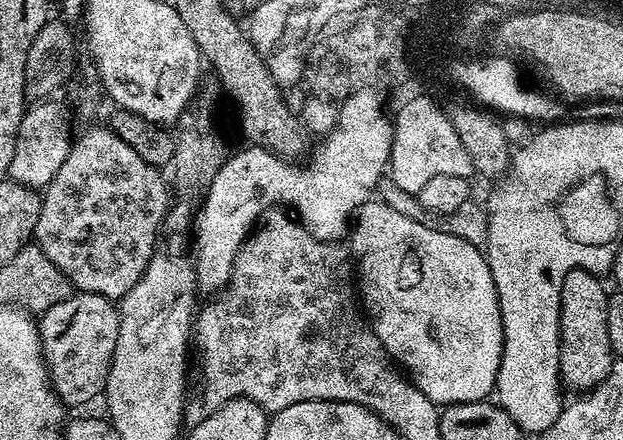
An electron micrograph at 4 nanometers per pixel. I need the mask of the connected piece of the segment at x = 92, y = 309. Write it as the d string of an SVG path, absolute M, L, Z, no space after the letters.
M73 293L71 298L54 304L39 315L40 343L44 349L44 362L48 365L48 376L52 380L52 390L65 407L84 406L87 402L99 399L104 393L104 385L110 372L114 356L114 344L118 344L120 311L113 299L100 294Z

